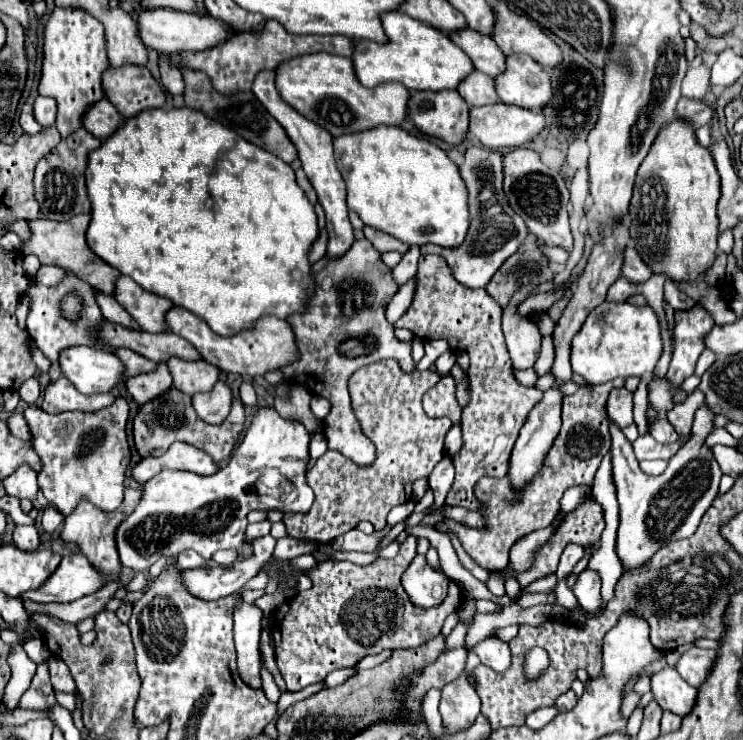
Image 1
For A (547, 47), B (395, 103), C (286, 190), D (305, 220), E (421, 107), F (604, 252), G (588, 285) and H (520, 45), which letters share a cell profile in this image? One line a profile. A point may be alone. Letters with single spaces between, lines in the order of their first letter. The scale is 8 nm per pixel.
A H
B
C D
E
F G

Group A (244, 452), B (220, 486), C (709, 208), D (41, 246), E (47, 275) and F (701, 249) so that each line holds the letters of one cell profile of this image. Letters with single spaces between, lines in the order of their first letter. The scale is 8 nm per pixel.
A B
C F
D
E

